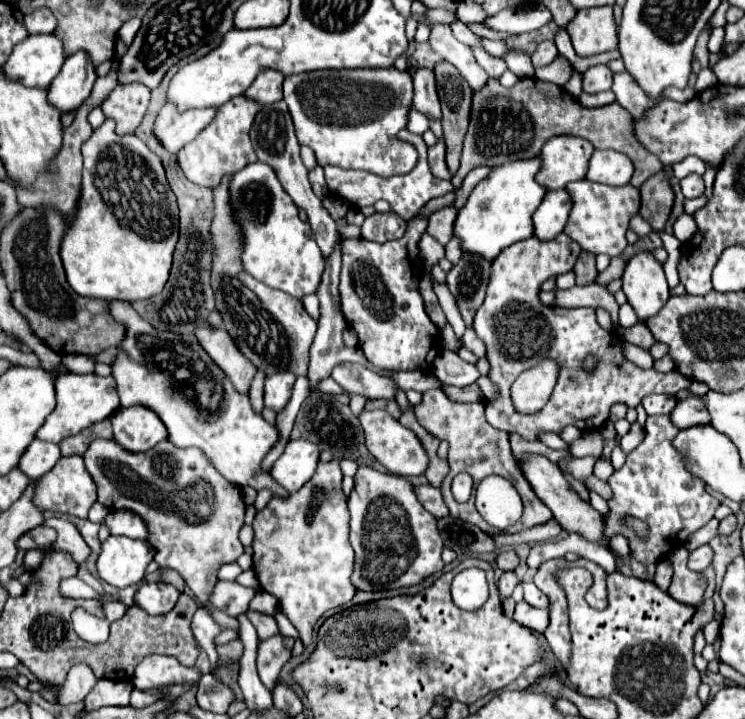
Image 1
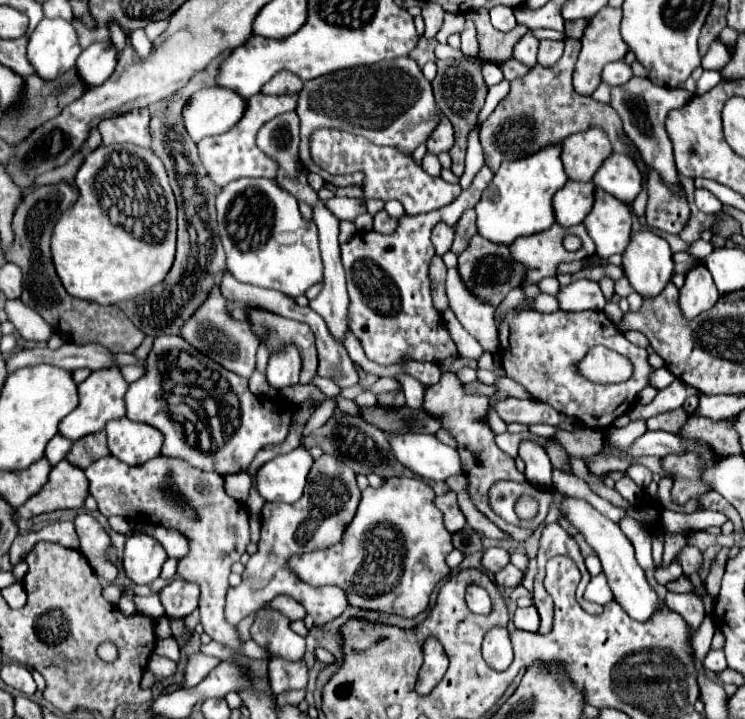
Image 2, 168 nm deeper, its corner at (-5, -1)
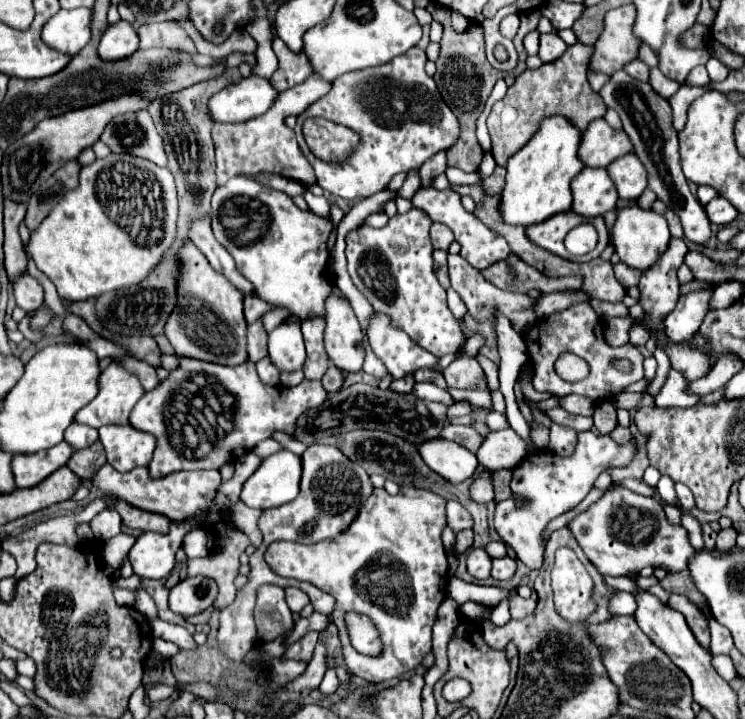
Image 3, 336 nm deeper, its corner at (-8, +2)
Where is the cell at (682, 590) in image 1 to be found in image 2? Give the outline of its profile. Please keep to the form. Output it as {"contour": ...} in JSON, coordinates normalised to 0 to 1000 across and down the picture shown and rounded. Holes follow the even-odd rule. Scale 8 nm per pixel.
{"contour":[[[895,825],[893,830],[893,841],[901,850],[909,850],[928,875],[938,875],[938,869],[944,866],[946,850],[944,850],[944,836],[933,828],[933,825]]]}

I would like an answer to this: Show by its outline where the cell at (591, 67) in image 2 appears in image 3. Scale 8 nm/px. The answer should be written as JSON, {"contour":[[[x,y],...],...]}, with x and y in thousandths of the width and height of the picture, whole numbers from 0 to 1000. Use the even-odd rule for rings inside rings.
{"contour":[[[848,6],[819,14],[811,22],[811,42],[797,61],[797,75],[789,92],[795,100],[811,100],[813,106],[821,106],[827,97],[854,81],[859,56],[854,56],[848,47],[851,25],[854,11]]]}

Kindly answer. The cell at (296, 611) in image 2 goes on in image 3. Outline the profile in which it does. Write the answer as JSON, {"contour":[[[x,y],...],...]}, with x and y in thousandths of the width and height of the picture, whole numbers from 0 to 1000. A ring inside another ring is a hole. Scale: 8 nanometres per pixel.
{"contour":[[[387,818],[387,843],[392,851],[403,851],[413,840],[413,829],[400,818]]]}

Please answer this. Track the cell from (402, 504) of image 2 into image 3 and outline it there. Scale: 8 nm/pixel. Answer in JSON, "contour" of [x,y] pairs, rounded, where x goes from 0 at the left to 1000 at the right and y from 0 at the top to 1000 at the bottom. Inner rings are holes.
{"contour":[[[550,673],[537,676],[532,690],[523,690],[515,679],[505,679],[497,693],[486,701],[478,723],[467,732],[464,740],[456,740],[446,751],[427,757],[397,757],[397,754],[368,754],[357,765],[357,779],[362,790],[384,804],[397,804],[421,812],[424,818],[446,826],[451,832],[451,851],[446,851],[446,865],[454,871],[462,921],[475,940],[494,949],[513,949],[532,943],[553,929],[558,929],[566,915],[580,901],[580,868],[585,862],[585,848],[599,829],[601,809],[601,779],[593,757],[593,740],[599,734],[599,695],[577,682],[556,679]],[[481,851],[494,857],[513,890],[510,912],[489,912],[472,896],[464,871],[464,854]]]}

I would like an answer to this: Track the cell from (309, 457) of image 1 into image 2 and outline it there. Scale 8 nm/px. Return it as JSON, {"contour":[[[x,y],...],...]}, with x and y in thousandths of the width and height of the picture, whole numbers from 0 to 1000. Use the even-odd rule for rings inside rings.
{"contour":[[[399,622],[396,627],[356,644],[342,661],[342,680],[356,697],[396,700],[407,688],[417,647],[420,636],[412,622]]]}

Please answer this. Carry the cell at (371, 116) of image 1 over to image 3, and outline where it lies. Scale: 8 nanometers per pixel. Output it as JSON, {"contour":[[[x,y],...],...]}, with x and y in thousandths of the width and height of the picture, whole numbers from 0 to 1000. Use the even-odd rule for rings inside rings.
{"contour":[[[550,67],[545,75],[505,95],[464,100],[446,114],[446,122],[438,134],[424,139],[400,161],[400,172],[395,181],[403,209],[416,223],[419,234],[424,236],[427,256],[435,264],[467,278],[494,275],[507,264],[515,264],[529,242],[564,234],[569,217],[577,220],[612,197],[617,172],[612,170],[607,153],[596,145],[585,114],[572,103],[569,89],[572,72],[564,67]],[[421,161],[432,161],[478,181],[483,189],[483,200],[470,220],[456,228],[443,228],[427,223],[413,209],[405,192],[405,170]]]}

